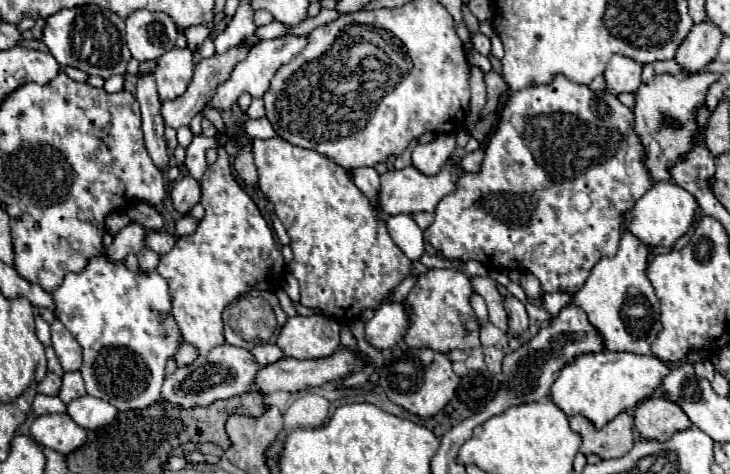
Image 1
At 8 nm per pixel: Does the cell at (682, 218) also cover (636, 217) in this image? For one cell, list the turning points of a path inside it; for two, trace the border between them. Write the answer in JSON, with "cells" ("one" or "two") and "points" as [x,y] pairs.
{"cells":"one","points":[[660,208]]}

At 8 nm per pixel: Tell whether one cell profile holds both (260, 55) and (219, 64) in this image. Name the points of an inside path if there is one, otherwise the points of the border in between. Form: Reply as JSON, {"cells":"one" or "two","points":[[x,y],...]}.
{"cells":"two","points":[[206,102],[214,94],[216,87],[230,77],[231,70],[234,70],[234,67],[240,61],[243,61],[243,58],[246,58],[249,48]]}

